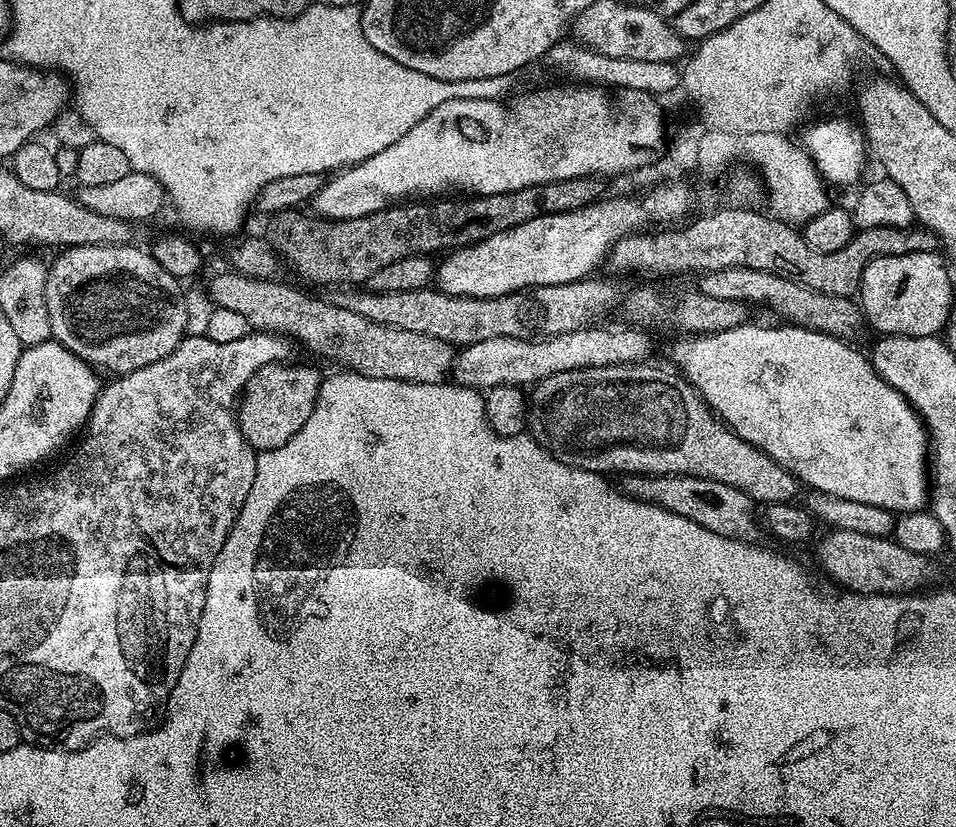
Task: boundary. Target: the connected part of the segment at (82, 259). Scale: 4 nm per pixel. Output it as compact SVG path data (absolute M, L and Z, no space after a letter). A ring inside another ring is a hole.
M131 243L126 244L87 244L86 246L65 247L64 252L56 261L51 261L48 269L48 281L46 282L46 310L50 310L50 326L52 327L52 339L56 340L66 350L73 352L78 358L82 358L86 363L101 373L112 372L108 374L123 374L142 370L142 366L150 366L150 362L158 362L166 358L182 342L188 331L186 326L186 292L180 289L181 281L171 276L158 264L152 256L151 251L140 248L132 248Z

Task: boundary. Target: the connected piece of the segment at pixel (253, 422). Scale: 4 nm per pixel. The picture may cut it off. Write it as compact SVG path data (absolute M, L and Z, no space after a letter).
M296 362L267 364L259 368L244 387L238 405L240 429L248 445L261 453L290 442L290 438L306 426L306 418L310 418L314 410L321 379L321 373L304 364L296 365Z

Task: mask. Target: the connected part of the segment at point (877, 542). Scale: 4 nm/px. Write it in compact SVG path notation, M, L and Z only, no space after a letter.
M833 528L826 531L824 537L820 541L817 539L816 544L816 560L820 563L821 568L824 570L825 574L829 576L836 584L841 584L839 587L841 589L850 591L850 592L859 592L862 596L890 596L893 594L912 594L917 590L923 589L925 586L923 584L928 584L936 576L936 560L929 558L927 555L922 553L914 553L911 550L906 550L905 546L897 544L896 541L892 538L887 538L885 536L871 536L870 534L858 534L855 530L842 530L841 528Z

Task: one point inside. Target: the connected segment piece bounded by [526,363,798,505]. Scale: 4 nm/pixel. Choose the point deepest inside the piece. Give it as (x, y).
(612, 418)

